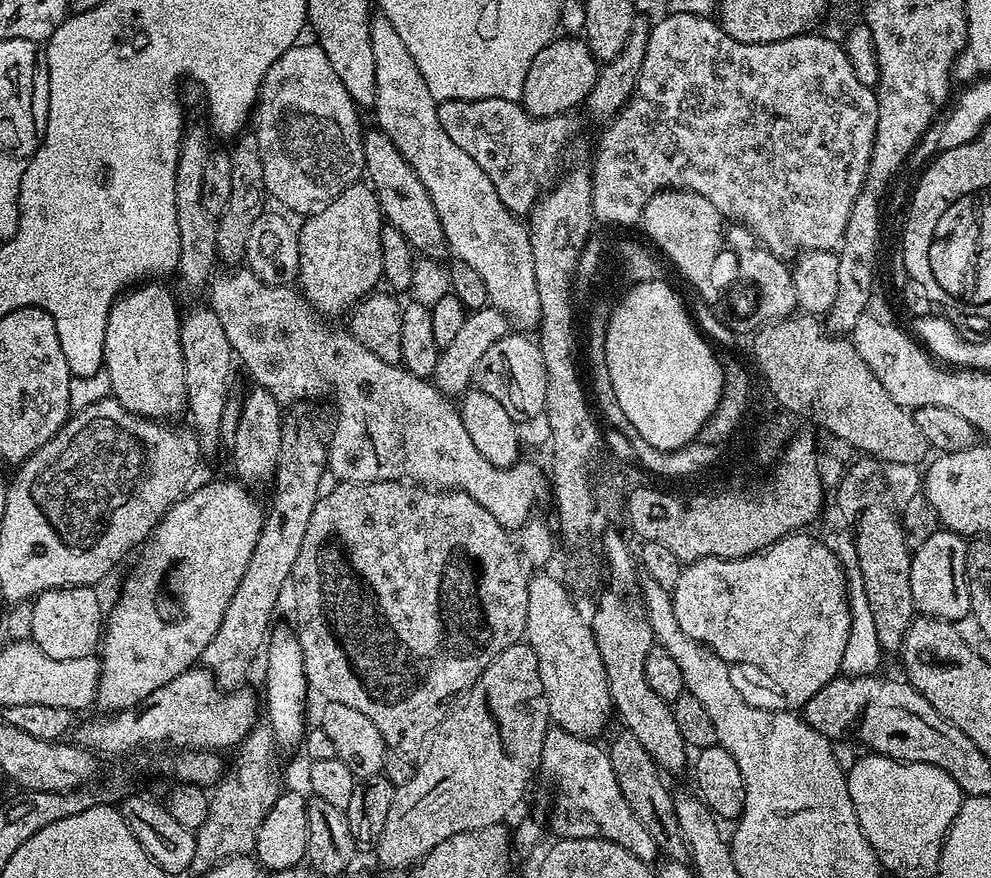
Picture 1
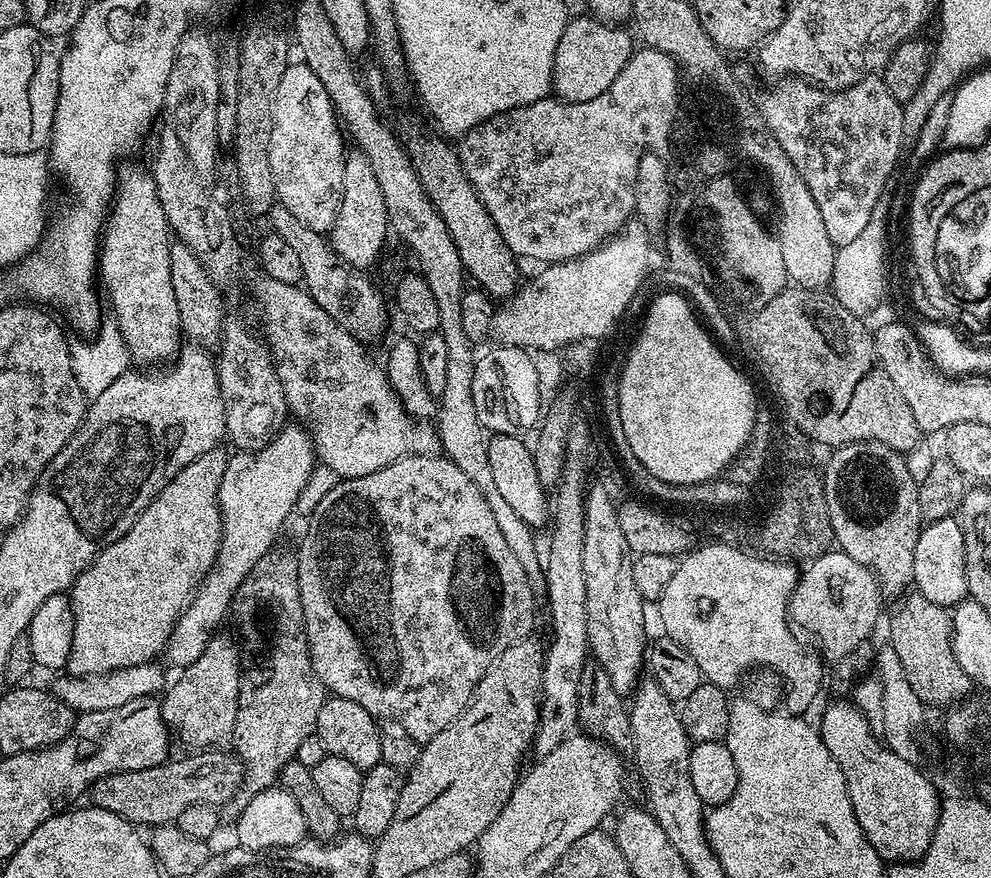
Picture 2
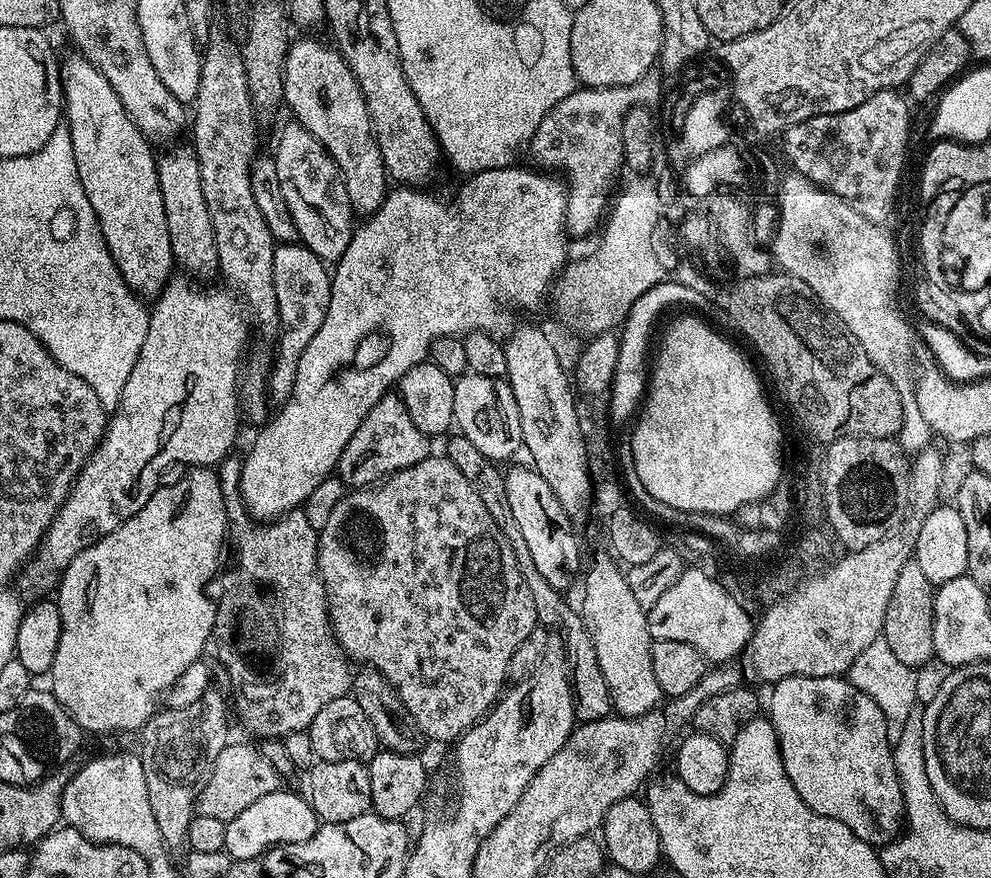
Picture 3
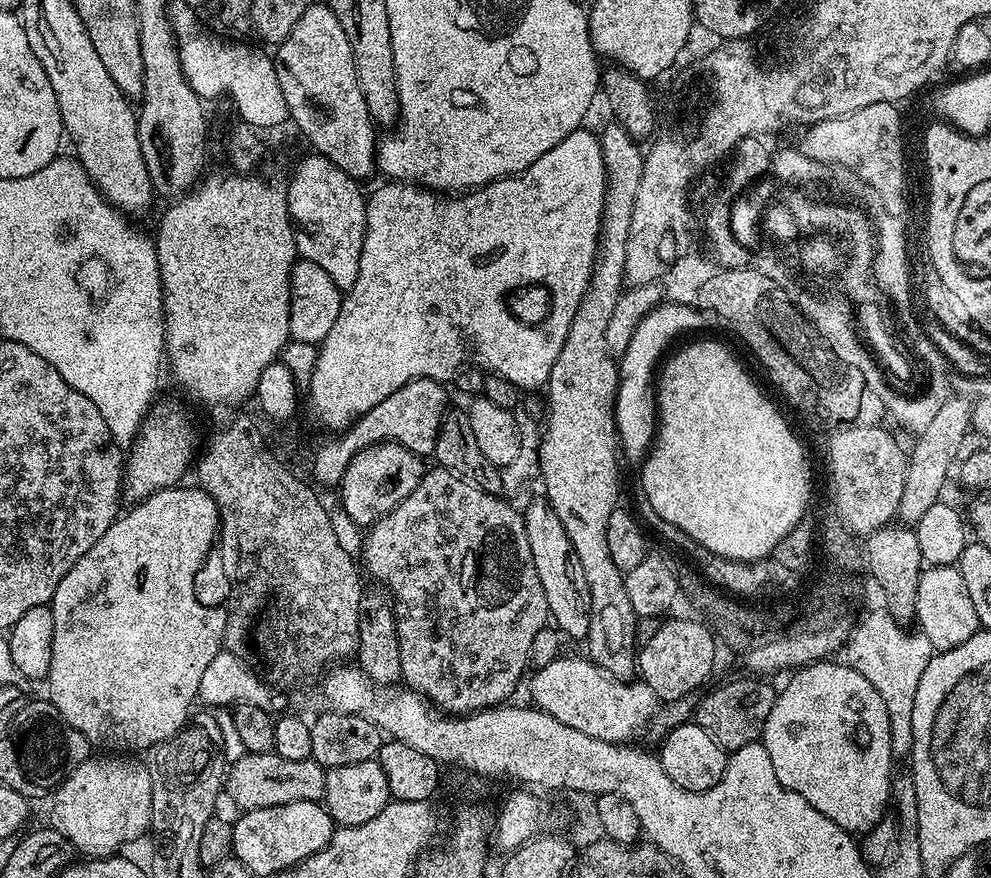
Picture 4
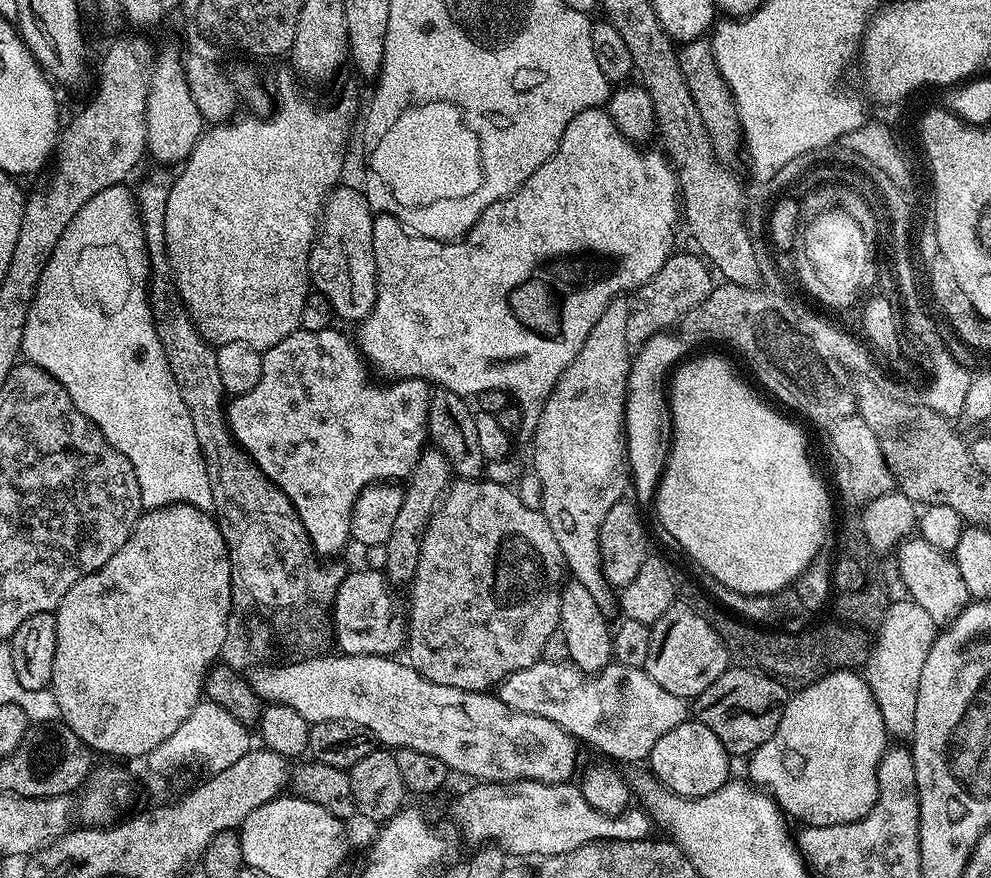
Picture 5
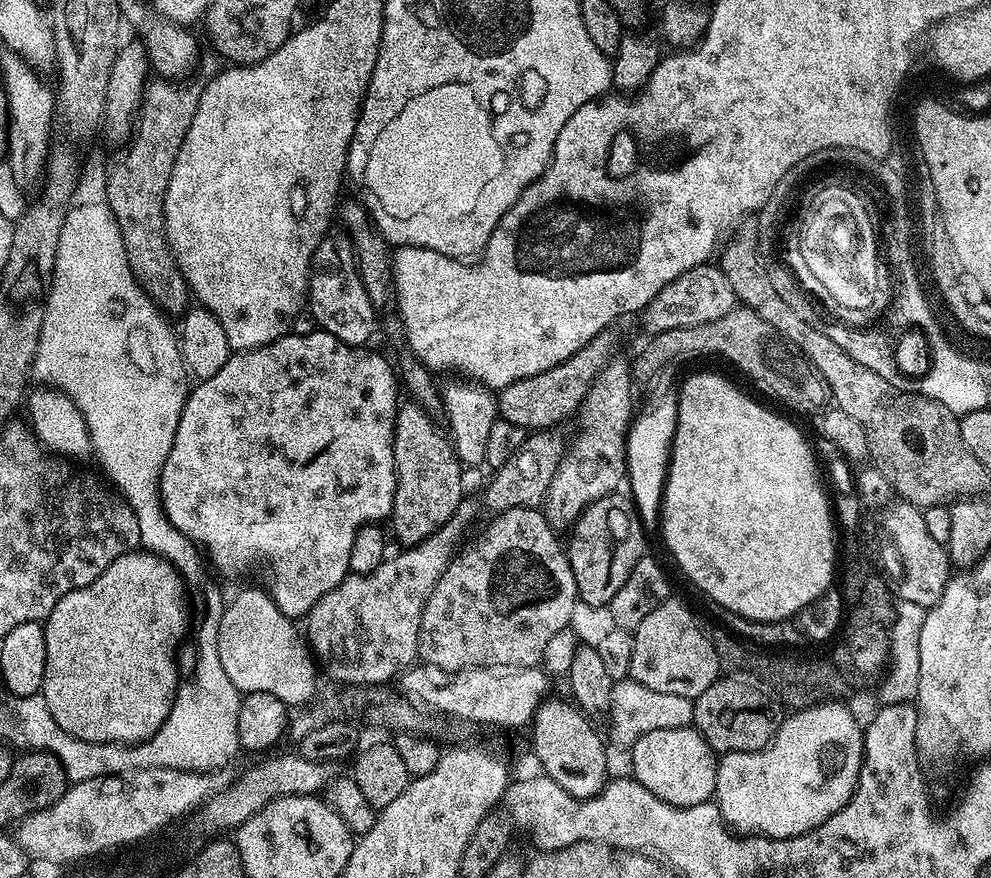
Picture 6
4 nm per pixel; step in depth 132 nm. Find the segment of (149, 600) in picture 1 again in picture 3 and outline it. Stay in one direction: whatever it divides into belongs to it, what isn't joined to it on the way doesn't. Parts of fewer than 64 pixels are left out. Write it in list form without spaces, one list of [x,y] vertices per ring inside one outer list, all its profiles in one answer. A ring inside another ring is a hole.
[[[535,167],[516,168],[487,168],[484,172],[473,172],[467,177],[468,180],[456,192],[456,197],[447,204],[440,196],[432,192],[424,192],[420,186],[396,186],[385,196],[382,206],[370,217],[363,221],[364,224],[353,231],[350,238],[350,246],[346,246],[346,254],[335,261],[334,271],[331,273],[332,289],[330,290],[329,309],[326,310],[326,318],[310,344],[302,352],[298,361],[297,378],[294,381],[293,392],[289,394],[288,400],[279,405],[280,413],[273,415],[259,429],[256,441],[248,452],[248,457],[243,457],[240,466],[240,493],[244,499],[244,507],[257,522],[271,522],[279,520],[288,512],[295,512],[315,494],[320,488],[320,483],[328,475],[337,471],[340,463],[342,450],[346,450],[346,442],[362,426],[362,418],[370,414],[374,402],[378,402],[389,395],[391,386],[399,385],[400,379],[414,366],[425,363],[429,359],[432,344],[443,336],[463,337],[469,332],[487,332],[489,334],[508,334],[513,331],[512,312],[519,308],[536,308],[544,299],[549,299],[550,289],[554,281],[569,263],[568,243],[570,237],[564,227],[566,222],[566,206],[568,205],[568,190],[563,179],[552,174],[545,174]]]

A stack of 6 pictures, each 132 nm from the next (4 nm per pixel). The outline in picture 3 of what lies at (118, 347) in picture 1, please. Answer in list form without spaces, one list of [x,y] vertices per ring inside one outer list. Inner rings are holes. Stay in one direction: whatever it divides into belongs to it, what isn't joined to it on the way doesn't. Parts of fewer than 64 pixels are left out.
[[[84,55],[63,57],[60,86],[64,89],[62,116],[70,130],[70,142],[74,142],[78,178],[82,178],[90,206],[94,206],[102,238],[106,238],[106,246],[131,292],[141,298],[155,298],[174,272],[166,206],[162,206],[158,186],[157,153],[152,153],[153,145],[134,126],[126,106],[118,102],[114,86]]]

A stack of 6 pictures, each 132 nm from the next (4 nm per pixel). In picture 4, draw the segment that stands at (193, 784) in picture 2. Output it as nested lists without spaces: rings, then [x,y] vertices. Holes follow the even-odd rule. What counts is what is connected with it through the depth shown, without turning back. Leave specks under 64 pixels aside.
[[[249,752],[235,760],[226,772],[226,796],[244,812],[290,802],[320,802],[327,791],[326,769],[314,759],[294,762],[290,758],[282,758],[276,752]]]

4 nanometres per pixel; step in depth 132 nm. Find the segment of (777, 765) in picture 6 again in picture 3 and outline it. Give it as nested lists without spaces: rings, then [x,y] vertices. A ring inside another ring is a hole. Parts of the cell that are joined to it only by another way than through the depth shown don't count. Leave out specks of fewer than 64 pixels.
[[[783,676],[781,680],[771,685],[770,692],[772,692],[772,701],[769,704],[767,701],[766,712],[768,708],[767,715],[771,719],[776,736],[780,739],[782,766],[786,770],[794,790],[798,790],[802,802],[806,802],[806,806],[810,806],[810,810],[814,810],[826,818],[840,820],[846,826],[850,826],[850,830],[854,830],[854,834],[858,834],[858,838],[862,838],[862,842],[873,846],[892,843],[900,835],[904,826],[904,803],[902,802],[902,786],[898,782],[898,774],[894,770],[892,745],[887,740],[886,718],[883,717],[877,702],[874,702],[862,690],[856,689],[844,676]]]

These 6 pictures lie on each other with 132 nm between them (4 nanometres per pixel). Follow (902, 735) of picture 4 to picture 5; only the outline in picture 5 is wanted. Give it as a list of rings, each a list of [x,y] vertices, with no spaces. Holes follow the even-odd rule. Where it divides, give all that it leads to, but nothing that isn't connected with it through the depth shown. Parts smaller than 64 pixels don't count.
[[[910,598],[896,599],[888,605],[879,634],[864,667],[864,677],[882,712],[884,728],[893,738],[909,739],[914,728],[918,683],[930,646],[938,635],[938,625],[922,606]]]

